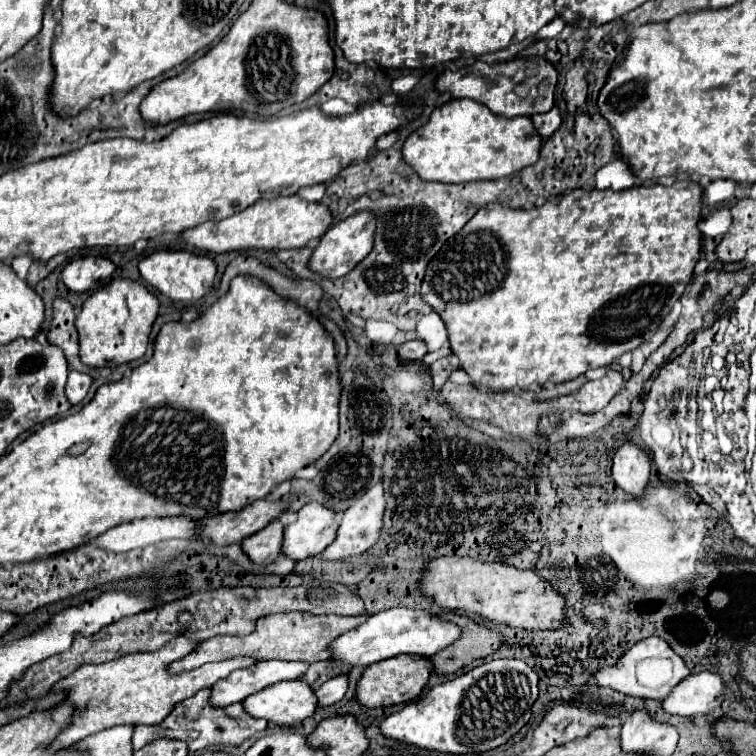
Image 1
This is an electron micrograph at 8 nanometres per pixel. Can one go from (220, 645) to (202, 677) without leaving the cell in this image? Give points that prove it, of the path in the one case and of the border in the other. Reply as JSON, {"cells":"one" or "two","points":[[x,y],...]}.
{"cells":"two","points":[[175,673],[182,672],[185,670],[196,670],[197,668],[204,666],[205,664],[222,662],[223,660],[228,660],[234,657],[246,657]]}

